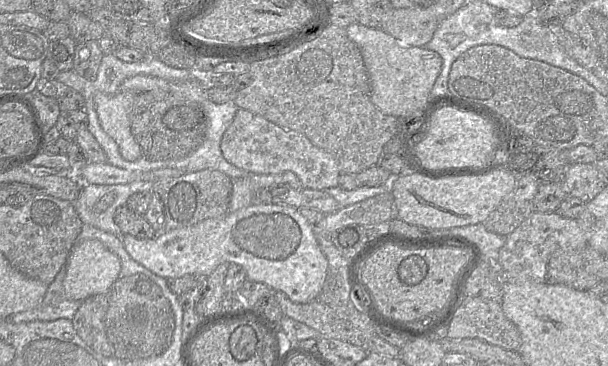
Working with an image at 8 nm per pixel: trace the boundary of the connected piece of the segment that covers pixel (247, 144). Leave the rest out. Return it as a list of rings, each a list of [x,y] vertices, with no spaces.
[[[238,109],[233,122],[224,133],[221,151],[229,163],[249,174],[293,172],[303,188],[322,190],[338,186],[340,170],[330,153],[315,146],[302,133],[284,129],[245,109]]]

